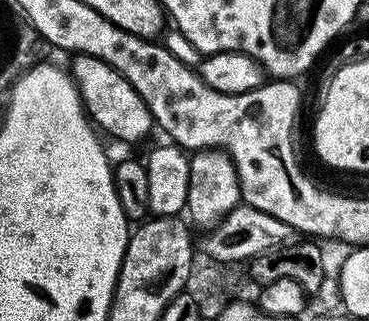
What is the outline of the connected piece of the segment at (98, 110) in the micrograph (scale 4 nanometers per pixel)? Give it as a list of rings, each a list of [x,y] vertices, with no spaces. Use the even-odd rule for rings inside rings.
[[[76,55],[70,61],[69,74],[79,87],[79,95],[83,98],[83,106],[87,108],[91,122],[100,132],[108,131],[123,143],[139,143],[153,131],[153,120],[145,101],[141,101],[137,89],[133,89],[133,85],[129,85],[117,69],[88,55]]]

